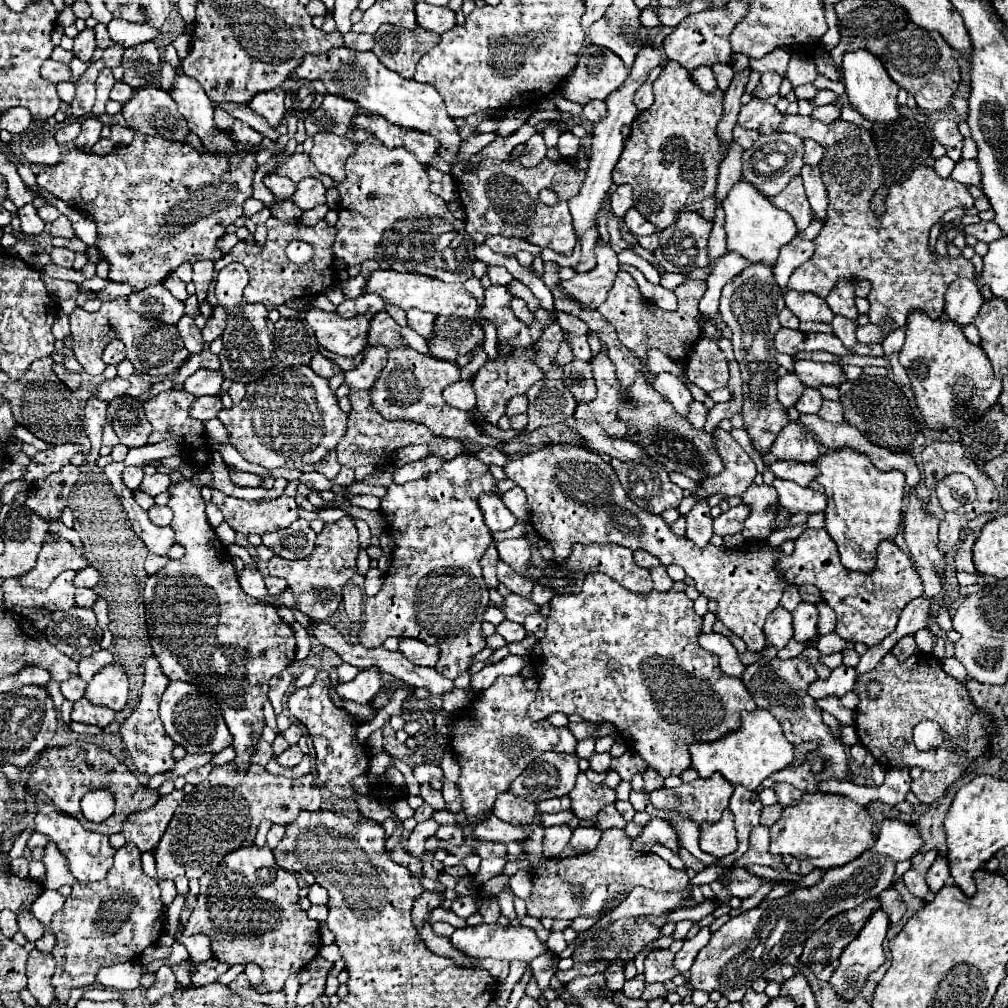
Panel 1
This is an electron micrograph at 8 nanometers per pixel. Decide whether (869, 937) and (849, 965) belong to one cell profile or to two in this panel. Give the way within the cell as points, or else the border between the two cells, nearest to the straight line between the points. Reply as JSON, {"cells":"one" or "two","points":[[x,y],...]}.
{"cells":"one","points":[[848,964]]}

